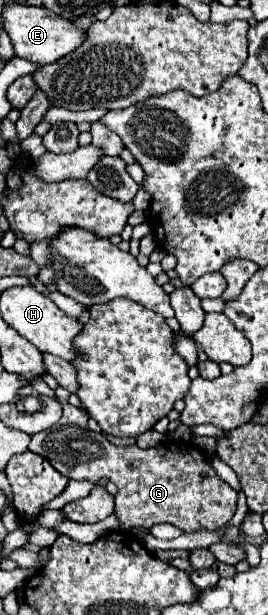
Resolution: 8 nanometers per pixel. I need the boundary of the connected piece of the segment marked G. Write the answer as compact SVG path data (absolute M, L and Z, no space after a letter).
M62 386L56 390L62 402L64 414L52 428L32 436L28 450L44 456L60 474L72 480L100 480L108 478L118 486L116 508L122 530L136 526L150 528L158 522L168 522L180 526L182 532L216 530L224 526L236 512L238 494L224 480L218 478L204 452L194 444L176 442L176 450L168 446L138 448L134 446L114 446L106 440L102 432L92 432L88 428L88 414L82 408L70 406L66 398L70 392Z

